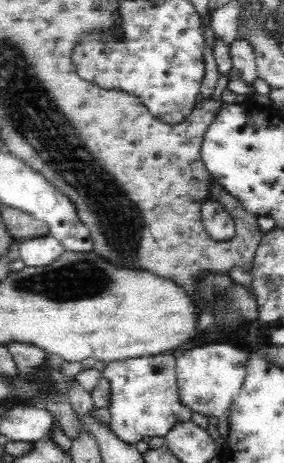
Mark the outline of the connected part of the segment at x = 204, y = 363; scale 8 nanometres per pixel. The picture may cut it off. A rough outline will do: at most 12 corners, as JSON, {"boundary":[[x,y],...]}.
{"boundary":[[227,343],[178,357],[179,400],[222,439],[248,353]]}

